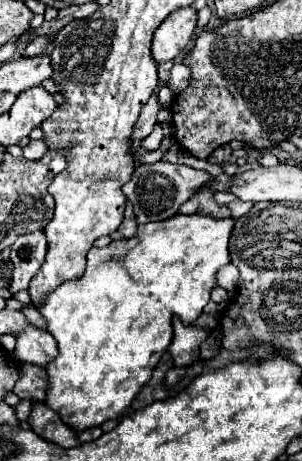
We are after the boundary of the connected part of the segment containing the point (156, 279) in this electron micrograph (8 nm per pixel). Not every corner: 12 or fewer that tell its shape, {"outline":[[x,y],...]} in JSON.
{"outline":[[178,214],[90,248],[38,312],[44,404],[128,410],[192,324],[232,218]]}

